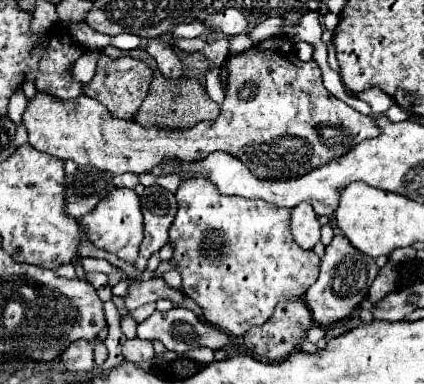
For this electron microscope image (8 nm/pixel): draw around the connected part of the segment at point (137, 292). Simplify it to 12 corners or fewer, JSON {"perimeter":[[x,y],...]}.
{"perimeter":[[162,277],[130,283],[126,309],[170,299],[176,305],[184,293],[168,287]]}

